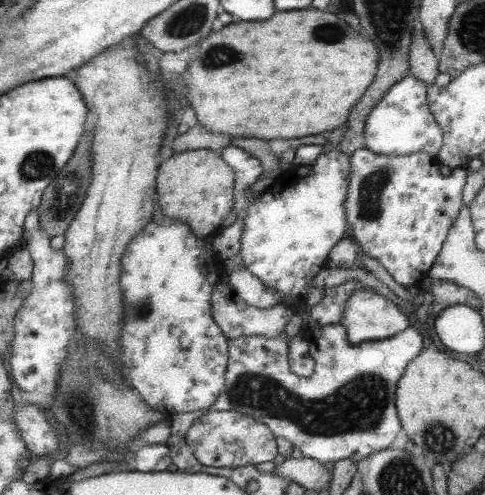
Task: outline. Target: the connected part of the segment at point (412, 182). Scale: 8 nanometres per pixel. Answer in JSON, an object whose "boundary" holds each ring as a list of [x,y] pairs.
{"boundary":[[[366,147],[352,154],[352,186],[345,203],[349,218],[350,237],[360,244],[363,252],[375,258],[393,278],[408,286],[419,287],[439,257],[444,241],[452,229],[461,208],[461,188],[464,188],[466,169],[453,169],[449,175],[438,172],[439,162],[435,156],[423,152],[407,156],[377,154]]]}

